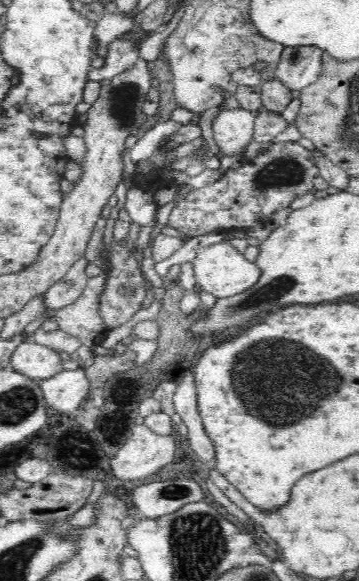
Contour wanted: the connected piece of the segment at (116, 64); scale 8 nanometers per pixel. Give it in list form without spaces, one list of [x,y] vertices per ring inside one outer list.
[[[123,37],[112,39],[104,45],[104,57],[102,58],[101,67],[92,67],[89,70],[88,80],[100,82],[131,69],[140,59],[138,43],[125,40]]]

